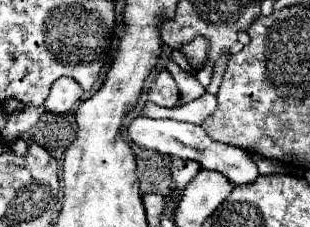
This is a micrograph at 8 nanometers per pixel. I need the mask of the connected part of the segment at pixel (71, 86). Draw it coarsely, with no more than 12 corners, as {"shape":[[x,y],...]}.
{"shape":[[61,77],[45,101],[49,113],[67,113],[79,103],[83,89]]}

